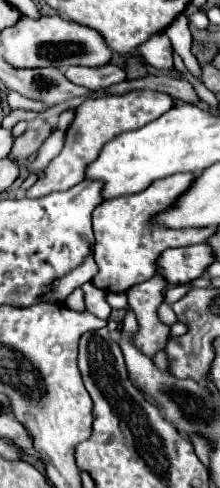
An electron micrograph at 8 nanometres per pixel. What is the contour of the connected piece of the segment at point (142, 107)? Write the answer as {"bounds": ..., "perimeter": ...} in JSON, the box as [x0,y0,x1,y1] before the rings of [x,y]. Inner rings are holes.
{"bounds":[26,90,174,198],"perimeter":[[[132,90],[130,94],[124,96],[108,96],[108,98],[98,98],[98,100],[86,100],[82,106],[76,108],[76,118],[70,124],[66,132],[66,142],[62,152],[48,164],[44,170],[44,176],[38,178],[38,182],[26,192],[26,198],[40,198],[48,196],[52,192],[68,190],[82,180],[86,164],[90,164],[102,146],[110,142],[114,136],[128,132],[128,130],[138,130],[140,126],[156,120],[160,114],[170,110],[174,106],[174,100],[168,94],[154,92],[154,90]]]}

